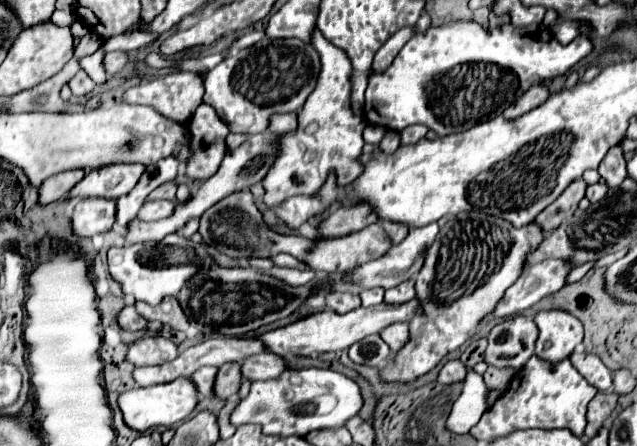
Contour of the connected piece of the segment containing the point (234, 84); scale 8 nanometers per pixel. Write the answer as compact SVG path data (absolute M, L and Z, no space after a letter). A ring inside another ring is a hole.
M262 39L260 43L240 49L238 53L232 53L228 59L224 59L220 65L216 65L204 81L204 103L212 105L218 113L218 117L230 127L232 133L248 133L256 135L262 133L268 127L268 119L274 113L290 113L302 107L306 97L314 91L316 79L320 73L320 57L318 51L300 41L300 39Z

